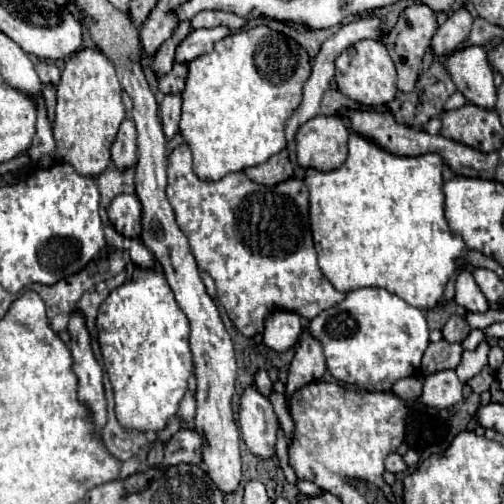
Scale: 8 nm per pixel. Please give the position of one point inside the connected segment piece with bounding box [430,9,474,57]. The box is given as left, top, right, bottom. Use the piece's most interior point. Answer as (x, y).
(451, 35)

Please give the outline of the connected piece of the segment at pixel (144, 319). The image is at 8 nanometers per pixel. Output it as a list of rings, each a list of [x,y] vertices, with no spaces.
[[[160,265],[152,269],[136,267],[132,279],[116,287],[100,305],[96,329],[98,329],[98,343],[102,347],[104,367],[114,387],[116,419],[126,429],[162,431],[166,427],[166,421],[176,415],[178,405],[188,389],[188,379],[194,373],[194,361],[192,361],[192,351],[188,343],[190,323],[186,315],[180,311],[174,299],[174,293],[170,285],[166,283],[162,267]]]

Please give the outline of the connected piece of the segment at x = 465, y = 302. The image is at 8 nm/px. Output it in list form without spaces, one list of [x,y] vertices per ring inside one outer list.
[[[462,269],[456,277],[456,297],[454,301],[458,305],[462,305],[464,309],[468,311],[474,311],[474,313],[486,313],[490,309],[490,303],[488,299],[482,295],[480,287],[476,285],[474,277],[472,277],[472,271],[470,269]]]

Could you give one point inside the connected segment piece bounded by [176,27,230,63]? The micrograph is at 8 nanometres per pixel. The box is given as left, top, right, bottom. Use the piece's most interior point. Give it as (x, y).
(200, 41)

